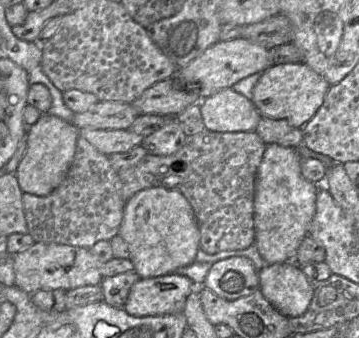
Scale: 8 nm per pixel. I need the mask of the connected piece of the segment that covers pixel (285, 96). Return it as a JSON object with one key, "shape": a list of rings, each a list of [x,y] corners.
{"shape":[[[304,63],[271,65],[264,70],[252,91],[251,101],[261,117],[285,120],[303,128],[323,104],[330,84]]]}

